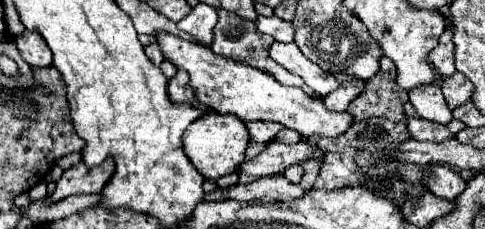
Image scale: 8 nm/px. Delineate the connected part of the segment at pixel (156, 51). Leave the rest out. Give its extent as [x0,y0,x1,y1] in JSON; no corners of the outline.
[145,42,165,66]

